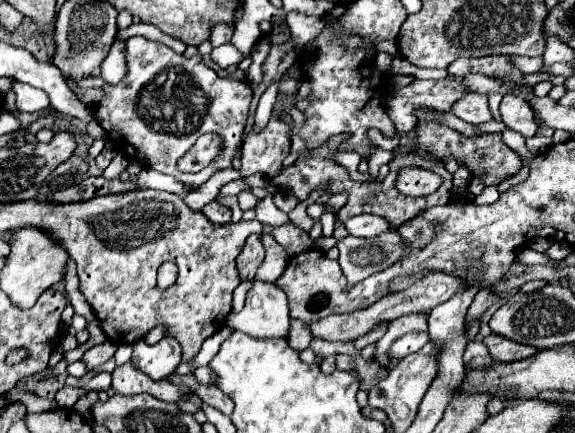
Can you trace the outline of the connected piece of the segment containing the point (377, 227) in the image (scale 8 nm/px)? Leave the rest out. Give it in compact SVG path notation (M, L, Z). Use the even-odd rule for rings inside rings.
M374 214L352 216L350 220L344 222L344 226L348 228L348 232L352 236L360 236L360 238L372 238L372 236L380 236L384 232L394 230L388 220L384 220L380 216L374 216Z

